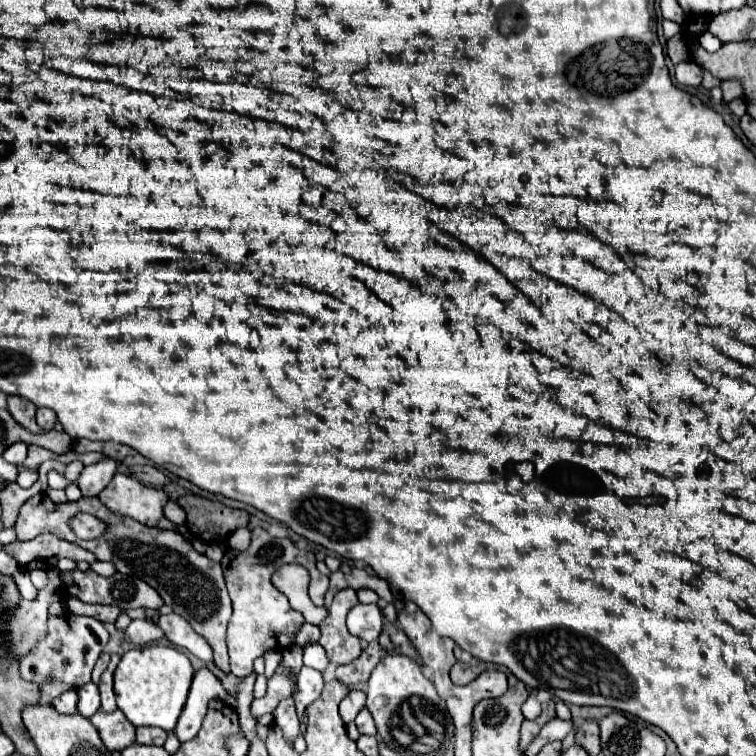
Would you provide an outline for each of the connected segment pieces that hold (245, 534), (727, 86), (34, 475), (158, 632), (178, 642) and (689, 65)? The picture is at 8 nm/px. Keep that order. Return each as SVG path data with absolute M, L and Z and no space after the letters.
M238 529L234 531L228 541L226 541L226 547L232 549L232 551L246 551L246 547L250 545L250 531L248 529Z
M728 79L728 81L724 81L724 83L720 85L720 89L722 89L722 93L724 93L724 101L726 101L726 103L732 101L732 99L736 99L736 97L744 97L740 81Z
M20 465L20 467L18 467L16 483L18 483L22 489L32 487L36 481L38 481L38 469L28 469L28 467L24 467L24 465Z
M134 619L134 621L128 625L128 629L126 629L126 641L136 643L136 645L140 645L140 647L152 645L152 643L160 641L162 637L164 637L162 629L160 629L156 623L148 621L148 619Z
M176 613L162 615L160 621L158 621L158 625L164 629L166 637L176 647L182 647L182 649L190 651L192 655L196 655L198 659L202 659L206 663L212 661L212 649L210 649L208 641L202 635L198 635L184 617L178 617Z
M682 61L682 63L676 65L676 81L680 85L696 87L702 81L702 71L694 61Z

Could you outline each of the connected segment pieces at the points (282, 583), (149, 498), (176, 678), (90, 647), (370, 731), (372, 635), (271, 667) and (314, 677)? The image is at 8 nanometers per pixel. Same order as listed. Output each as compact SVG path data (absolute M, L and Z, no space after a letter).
M284 564L272 576L272 583L288 597L290 605L302 613L306 623L318 625L326 615L326 607L314 607L308 595L310 575L298 564Z
M116 473L98 497L110 511L128 515L148 527L154 527L156 521L164 517L162 507L168 501L168 495L162 489L146 487L124 473Z
M152 645L144 649L126 651L114 671L116 705L126 715L126 719L136 727L154 725L172 731L186 703L192 675L194 669L188 657L174 647Z
M84 615L50 617L46 639L40 641L38 647L22 659L20 675L36 685L44 685L50 679L50 681L64 681L72 689L78 689L90 681L94 663L100 657L106 643L108 643L108 631L104 629L102 623L98 623L92 617Z
M364 707L358 717L356 717L356 725L358 725L358 731L362 735L376 735L376 725L374 725L374 719L370 715L370 711Z
M358 603L348 611L346 617L348 631L356 637L360 637L364 643L370 643L378 639L380 629L382 629L382 613L378 605L362 605Z
M272 649L272 651L266 651L262 655L262 659L264 659L264 665L266 665L266 673L264 675L272 677L276 667L278 667L278 663L280 663L280 659L282 659L282 653L280 653L280 649Z
M302 667L302 671L298 673L298 689L294 695L298 713L302 713L320 695L322 687L324 687L322 673L316 669L310 669L310 667Z

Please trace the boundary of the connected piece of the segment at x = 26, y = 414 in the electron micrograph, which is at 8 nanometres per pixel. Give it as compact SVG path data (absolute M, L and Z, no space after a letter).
M10 395L8 397L8 411L10 411L10 415L20 423L20 425L24 425L28 431L32 431L32 433L42 433L42 429L36 425L36 421L34 421L34 413L36 413L36 407L30 403L30 401L26 401L26 399L22 399L22 397L16 397L16 395Z

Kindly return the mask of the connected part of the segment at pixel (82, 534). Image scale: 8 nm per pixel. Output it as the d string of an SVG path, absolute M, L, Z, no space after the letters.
M78 513L78 515L70 521L70 525L72 525L74 533L76 533L80 539L96 539L96 537L100 537L100 535L108 529L100 519L96 519L96 517L88 515L88 513Z

